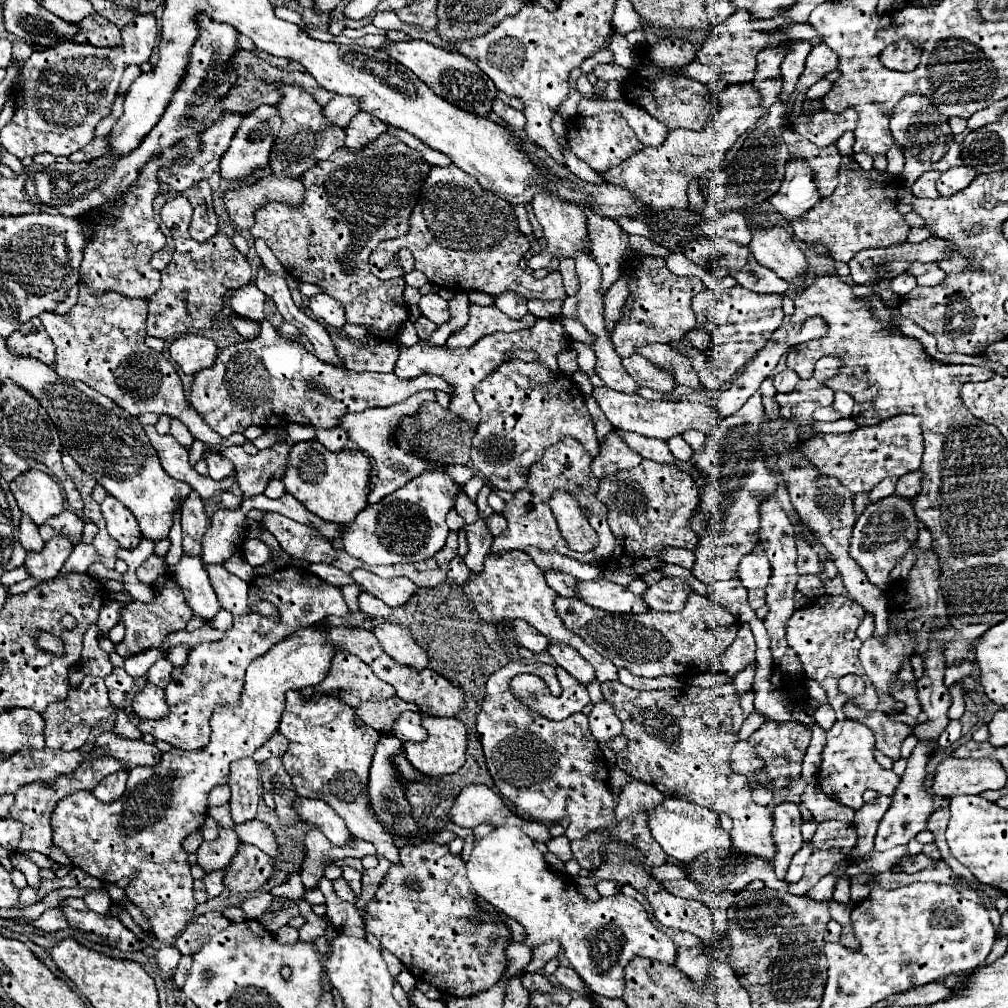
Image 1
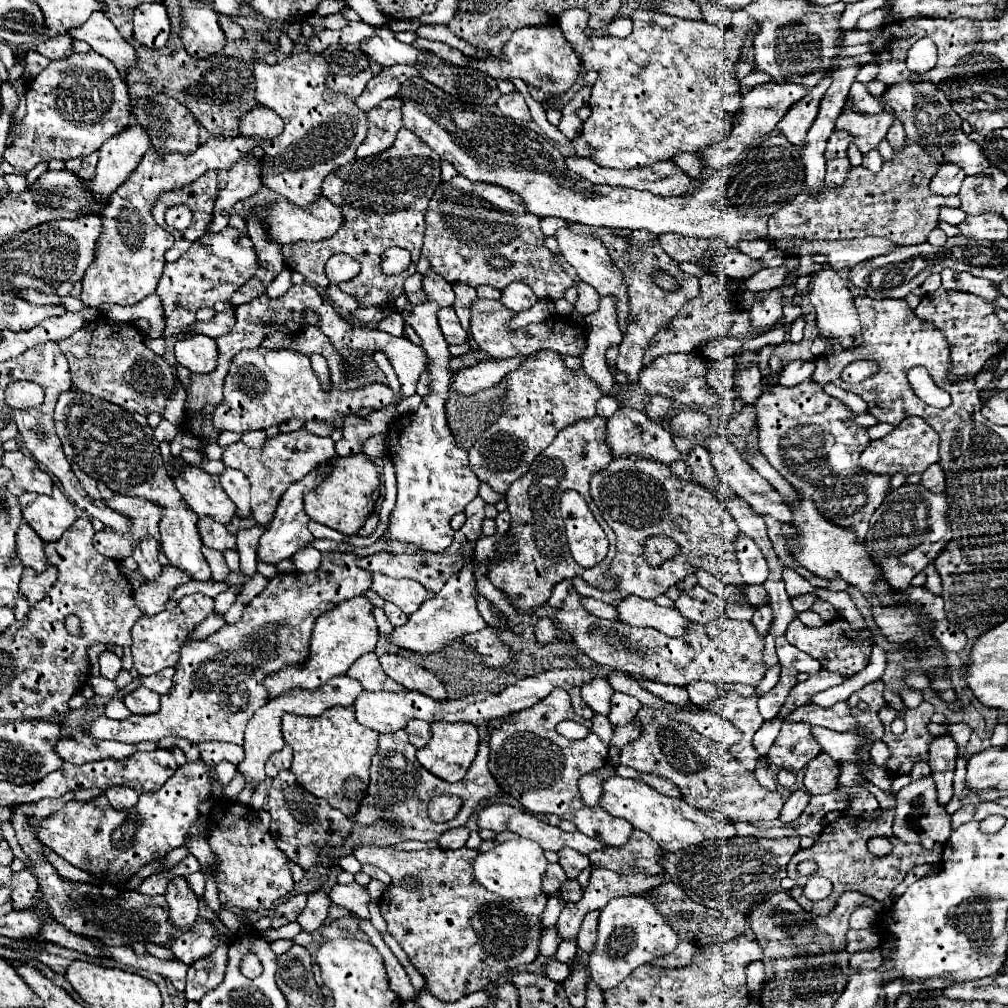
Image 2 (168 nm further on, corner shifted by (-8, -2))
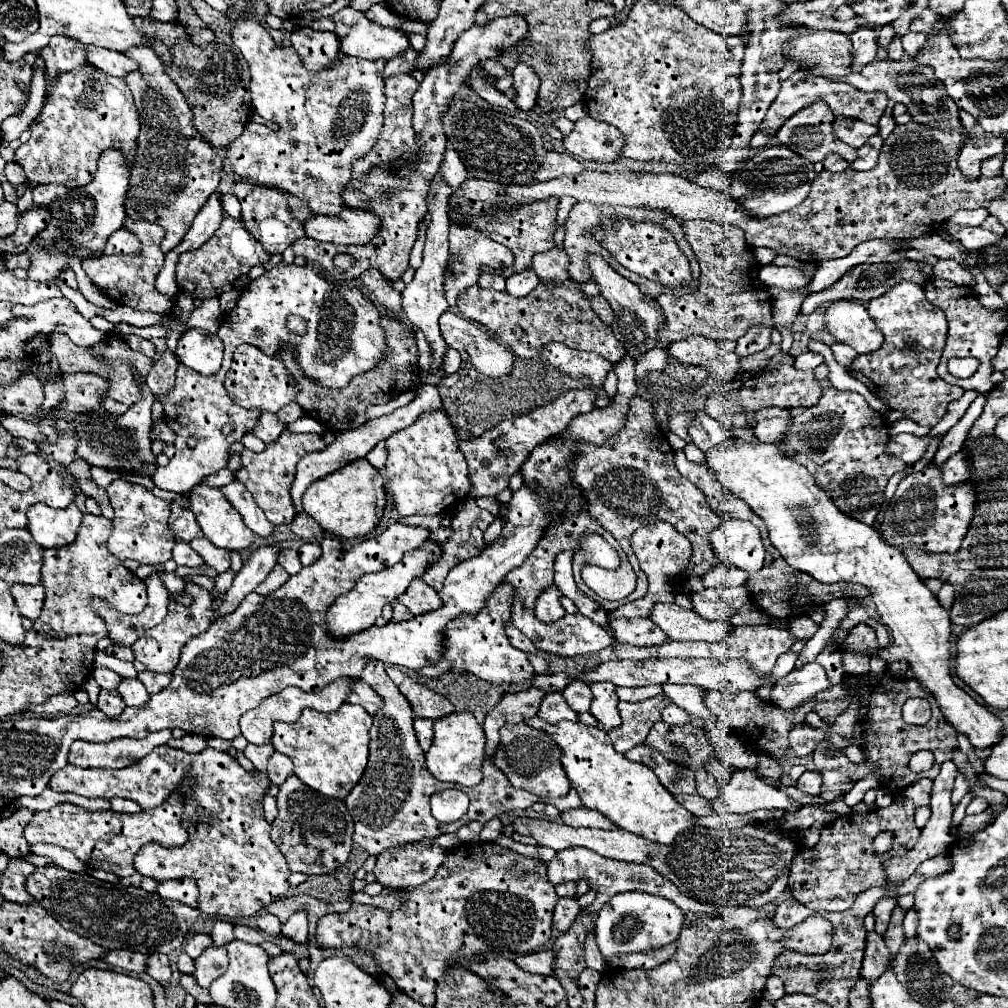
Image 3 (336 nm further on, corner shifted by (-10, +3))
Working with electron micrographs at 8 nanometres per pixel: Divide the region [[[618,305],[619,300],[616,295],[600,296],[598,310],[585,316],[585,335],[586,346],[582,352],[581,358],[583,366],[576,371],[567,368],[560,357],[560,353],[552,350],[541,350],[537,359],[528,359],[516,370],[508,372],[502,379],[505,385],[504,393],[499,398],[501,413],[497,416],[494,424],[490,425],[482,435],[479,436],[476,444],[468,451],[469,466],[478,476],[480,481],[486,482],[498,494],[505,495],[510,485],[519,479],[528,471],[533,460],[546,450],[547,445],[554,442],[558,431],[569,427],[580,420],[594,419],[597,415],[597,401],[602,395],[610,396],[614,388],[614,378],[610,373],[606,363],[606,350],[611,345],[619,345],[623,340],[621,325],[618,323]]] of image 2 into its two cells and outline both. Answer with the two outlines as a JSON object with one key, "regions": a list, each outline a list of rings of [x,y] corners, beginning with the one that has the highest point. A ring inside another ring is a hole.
{"regions":[[[[616,295],[600,296],[598,310],[585,316],[586,346],[582,352],[582,369],[596,384],[603,395],[610,396],[614,388],[614,378],[606,363],[606,350],[611,345],[619,345],[623,340],[621,325],[618,323],[619,300]]],[[[541,350],[537,359],[528,359],[516,370],[508,372],[502,379],[505,385],[504,393],[499,398],[501,413],[497,416],[494,424],[490,425],[482,435],[479,436],[476,444],[468,451],[469,466],[478,476],[480,481],[486,482],[498,494],[505,495],[510,485],[528,471],[533,460],[546,450],[547,445],[554,442],[558,431],[569,427],[580,420],[594,419],[597,415],[597,401],[602,398],[603,393],[596,384],[591,383],[584,369],[580,367],[576,371],[567,368],[560,357],[560,353],[552,350]]]]}

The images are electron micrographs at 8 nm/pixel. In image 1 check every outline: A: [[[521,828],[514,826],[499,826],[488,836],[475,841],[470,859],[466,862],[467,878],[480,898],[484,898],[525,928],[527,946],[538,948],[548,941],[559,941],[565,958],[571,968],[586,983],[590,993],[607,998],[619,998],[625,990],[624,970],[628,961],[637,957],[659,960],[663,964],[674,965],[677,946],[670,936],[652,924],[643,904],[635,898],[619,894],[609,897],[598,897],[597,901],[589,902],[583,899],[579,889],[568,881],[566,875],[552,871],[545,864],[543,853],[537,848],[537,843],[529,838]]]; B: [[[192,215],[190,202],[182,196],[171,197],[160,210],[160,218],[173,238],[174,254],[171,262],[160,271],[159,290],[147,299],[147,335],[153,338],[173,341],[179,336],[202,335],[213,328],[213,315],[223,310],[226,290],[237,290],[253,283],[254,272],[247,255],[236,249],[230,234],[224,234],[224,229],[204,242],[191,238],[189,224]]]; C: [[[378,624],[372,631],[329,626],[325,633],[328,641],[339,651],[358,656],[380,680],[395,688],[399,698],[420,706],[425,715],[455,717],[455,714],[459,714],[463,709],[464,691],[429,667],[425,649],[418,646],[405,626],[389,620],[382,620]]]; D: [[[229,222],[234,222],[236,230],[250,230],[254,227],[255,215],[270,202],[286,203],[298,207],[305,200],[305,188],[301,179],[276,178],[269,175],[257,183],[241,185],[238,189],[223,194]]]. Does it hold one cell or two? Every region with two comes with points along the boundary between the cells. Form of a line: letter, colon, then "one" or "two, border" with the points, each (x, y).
A: one
B: one
C: two, border (372, 630), (379, 646), (397, 663), (408, 665), (416, 670), (428, 667)
D: one

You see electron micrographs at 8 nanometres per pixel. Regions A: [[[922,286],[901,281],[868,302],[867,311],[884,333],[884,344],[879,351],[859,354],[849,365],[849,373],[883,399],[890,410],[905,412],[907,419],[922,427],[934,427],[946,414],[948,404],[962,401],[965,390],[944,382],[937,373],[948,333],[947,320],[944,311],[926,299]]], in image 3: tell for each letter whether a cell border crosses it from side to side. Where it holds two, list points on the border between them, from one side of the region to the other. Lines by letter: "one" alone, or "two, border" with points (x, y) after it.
A: one

